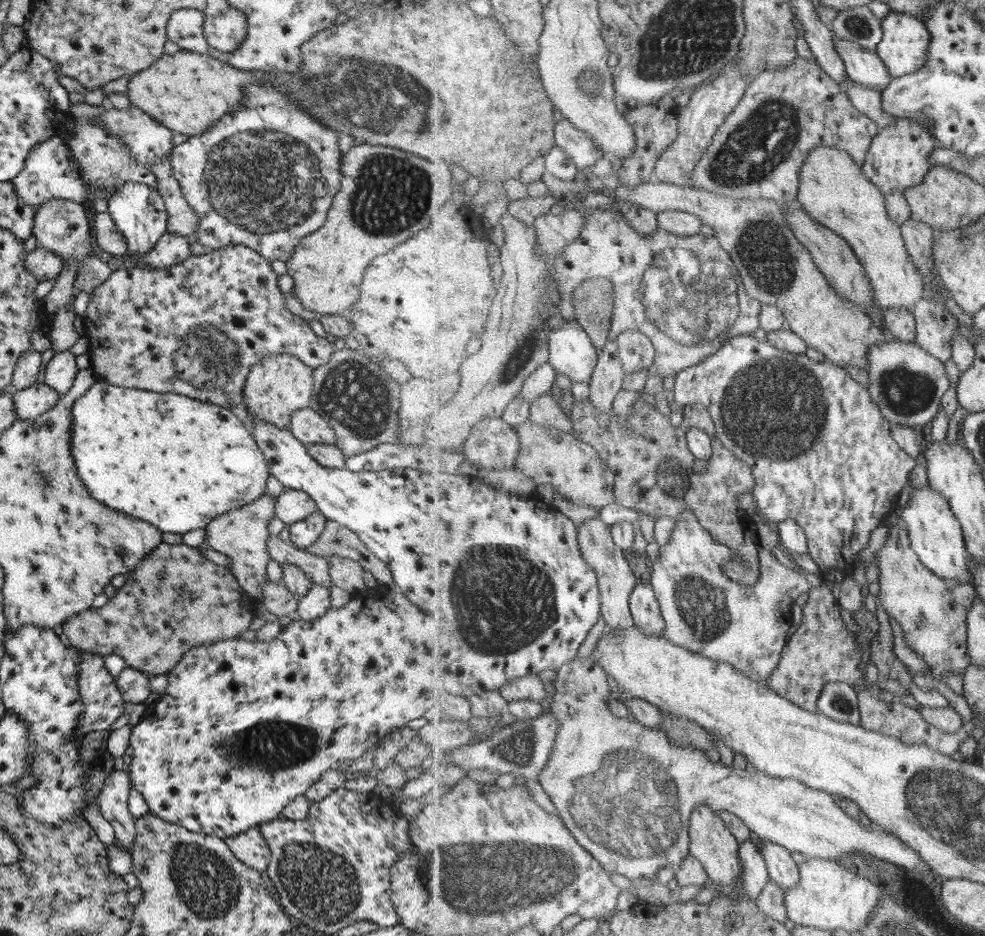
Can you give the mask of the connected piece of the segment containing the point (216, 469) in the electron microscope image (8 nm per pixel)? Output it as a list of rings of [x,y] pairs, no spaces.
[[[96,379],[83,395],[73,401],[70,412],[71,424],[68,445],[70,446],[70,455],[74,462],[75,472],[79,474],[79,480],[83,482],[85,490],[95,500],[99,500],[101,504],[109,508],[115,508],[115,510],[119,510],[123,514],[129,514],[133,518],[145,520],[145,522],[153,524],[161,532],[185,534],[188,530],[205,528],[211,518],[254,501],[266,490],[265,480],[267,480],[268,475],[266,462],[263,460],[261,451],[258,449],[251,433],[249,434],[247,428],[231,413],[230,409],[193,400],[179,394],[123,388]]]

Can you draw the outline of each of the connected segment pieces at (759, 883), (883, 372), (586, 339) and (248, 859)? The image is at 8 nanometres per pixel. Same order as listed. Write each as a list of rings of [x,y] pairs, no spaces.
[[[753,838],[741,843],[740,858],[744,873],[738,897],[754,900],[763,892],[765,884],[771,879],[770,870],[762,853],[761,842],[757,838]]]
[[[891,338],[871,348],[868,366],[871,398],[892,423],[920,427],[941,412],[942,398],[951,386],[946,366],[919,344]]]
[[[578,320],[564,321],[549,336],[550,363],[572,382],[589,384],[599,354],[588,332]]]
[[[249,828],[245,832],[235,834],[224,840],[234,857],[245,866],[256,871],[266,870],[270,852],[257,828]]]

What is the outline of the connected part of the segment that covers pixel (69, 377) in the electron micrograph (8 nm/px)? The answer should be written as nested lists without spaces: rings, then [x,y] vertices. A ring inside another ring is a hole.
[[[68,350],[53,354],[53,357],[47,361],[44,367],[44,383],[55,389],[60,396],[71,388],[75,374],[77,374],[75,365],[75,355]]]

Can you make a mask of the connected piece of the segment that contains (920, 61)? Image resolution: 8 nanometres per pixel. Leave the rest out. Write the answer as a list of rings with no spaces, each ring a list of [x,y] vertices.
[[[889,12],[882,19],[882,29],[884,37],[878,44],[877,53],[883,59],[883,62],[886,63],[893,78],[912,75],[926,65],[930,58],[929,50],[933,35],[921,17]]]

